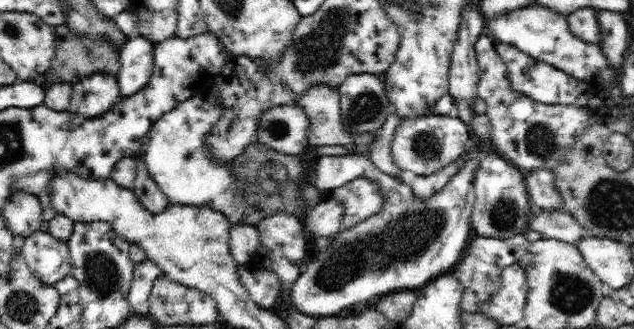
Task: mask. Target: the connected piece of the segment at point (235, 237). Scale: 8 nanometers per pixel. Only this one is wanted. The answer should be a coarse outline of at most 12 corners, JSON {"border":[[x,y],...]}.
{"border":[[233,225],[229,251],[238,265],[260,250],[255,225]]}

